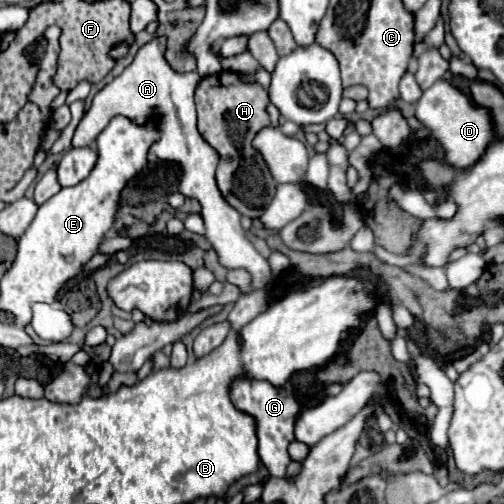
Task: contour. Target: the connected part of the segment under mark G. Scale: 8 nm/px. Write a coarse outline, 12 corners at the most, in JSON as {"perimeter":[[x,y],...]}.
{"perimeter":[[242,374],[230,400],[256,420],[258,456],[284,478],[300,404],[288,386]]}

